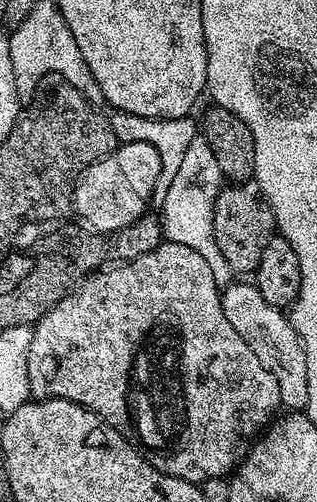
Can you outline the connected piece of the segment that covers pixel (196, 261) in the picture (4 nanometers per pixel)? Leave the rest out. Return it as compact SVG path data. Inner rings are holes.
M163 240L152 252L144 252L144 256L109 268L99 268L85 275L40 321L33 323L32 329L34 335L28 348L28 376L33 397L38 400L63 398L88 408L93 414L99 414L109 426L116 428L116 432L123 434L157 470L180 480L200 484L209 478L229 475L245 458L246 451L255 439L271 425L282 406L280 384L276 384L276 376L268 372L264 364L260 364L256 352L252 352L252 348L244 344L240 332L228 324L228 316L224 316L222 307L220 283L216 276L212 276L212 268L208 268L204 256L200 256L200 252L186 242Z

